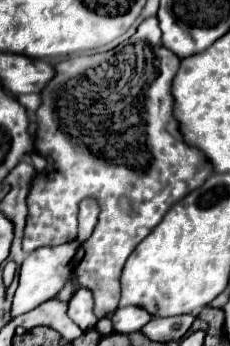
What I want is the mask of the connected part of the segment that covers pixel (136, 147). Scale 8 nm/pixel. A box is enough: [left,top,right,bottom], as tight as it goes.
[22,16,211,318]

